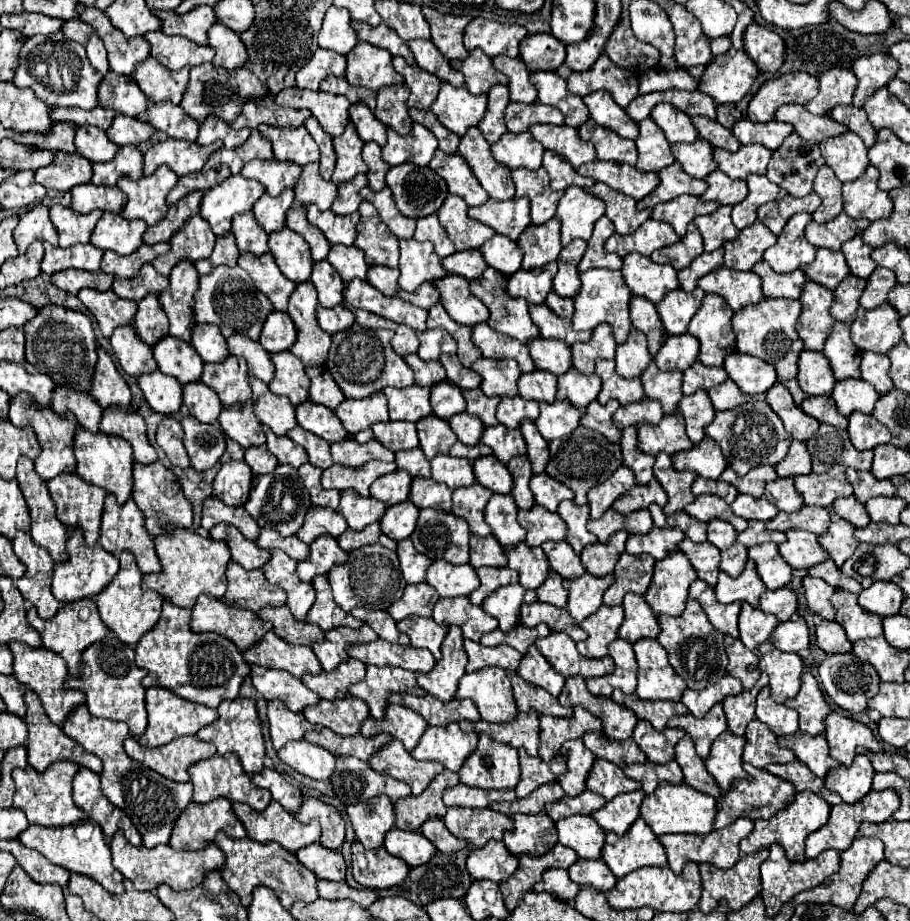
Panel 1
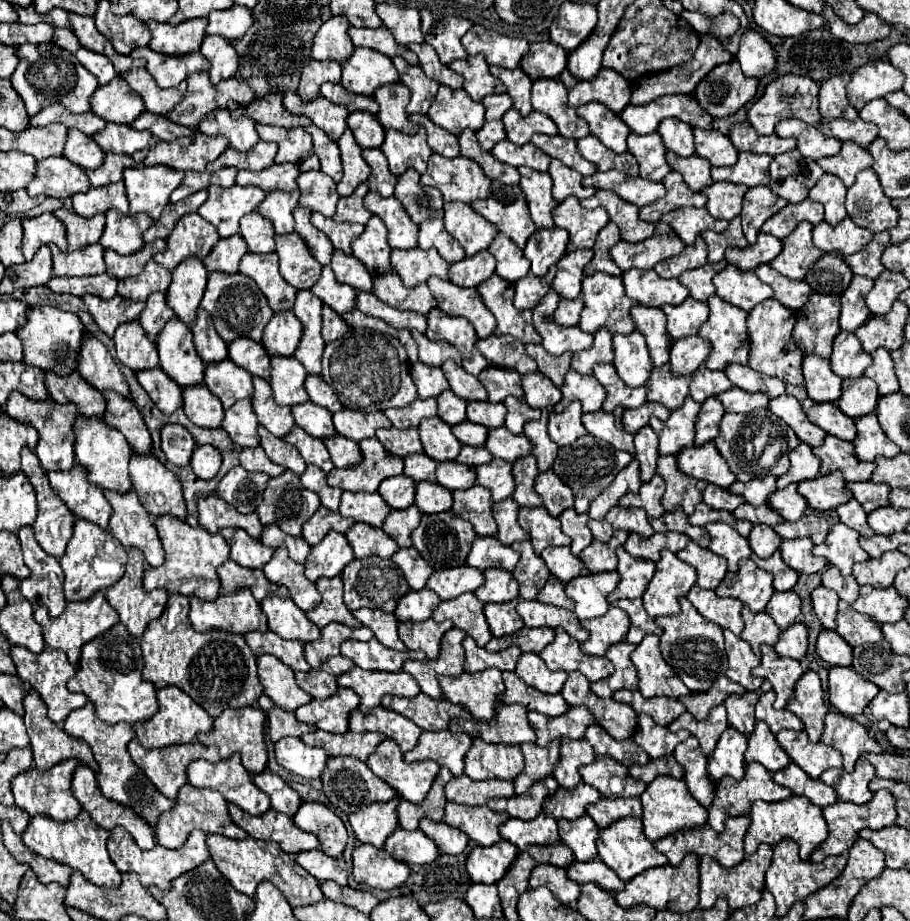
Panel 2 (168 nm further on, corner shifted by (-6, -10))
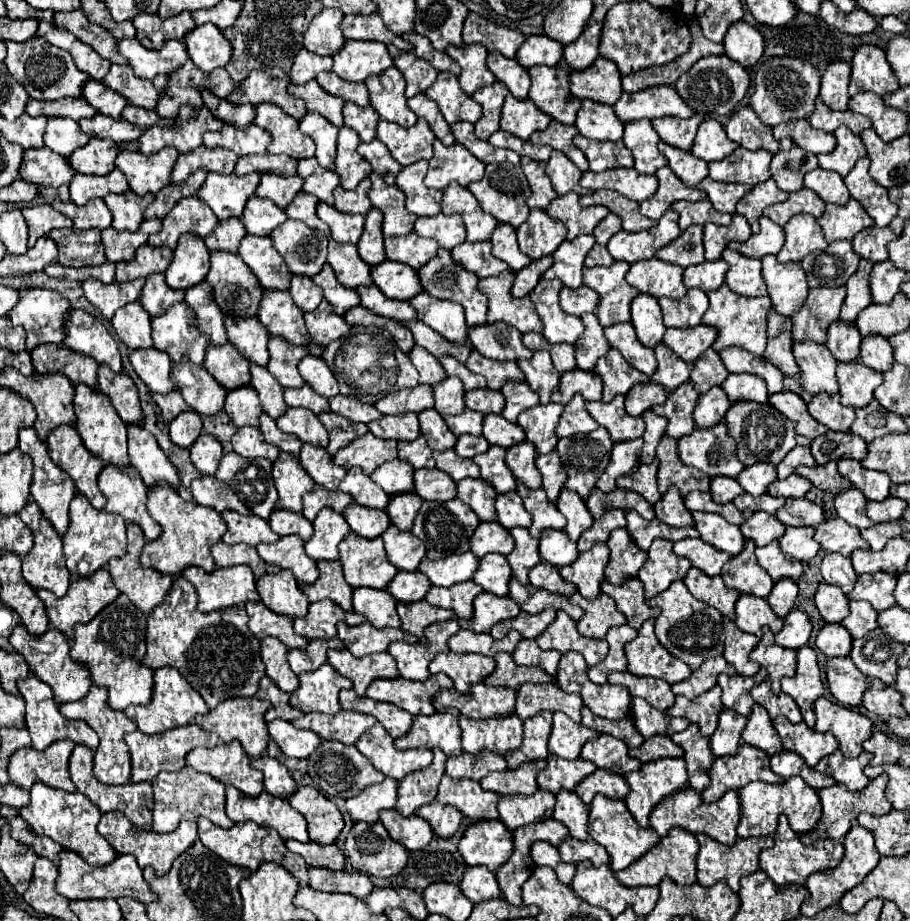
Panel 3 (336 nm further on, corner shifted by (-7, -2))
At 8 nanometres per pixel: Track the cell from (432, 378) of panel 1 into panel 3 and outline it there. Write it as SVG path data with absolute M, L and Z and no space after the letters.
M417 345L411 349L409 359L415 365L415 369L419 371L419 383L435 385L435 383L441 383L447 377L441 363L429 351L425 351L425 349L417 347Z

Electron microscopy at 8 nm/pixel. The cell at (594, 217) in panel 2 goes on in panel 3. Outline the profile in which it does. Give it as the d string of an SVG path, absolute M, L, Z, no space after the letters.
M567 193L553 199L547 205L547 215L555 221L561 221L567 227L567 239L575 239L581 233L593 233L593 227L609 213L601 205L581 207L577 193Z

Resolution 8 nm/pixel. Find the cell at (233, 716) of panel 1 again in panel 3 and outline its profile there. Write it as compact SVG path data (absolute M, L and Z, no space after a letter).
M235 697L235 699L221 701L215 709L211 709L205 715L197 715L195 723L205 731L217 733L225 743L231 743L233 739L239 739L249 757L261 757L267 749L267 743L269 743L269 731L267 731L267 723L263 719L263 713L267 709L271 709L269 701L261 701L257 697L247 697L247 699L245 697Z

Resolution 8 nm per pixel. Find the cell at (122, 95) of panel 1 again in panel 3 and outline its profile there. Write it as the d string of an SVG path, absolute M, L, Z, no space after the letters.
M89 79L87 83L83 83L81 93L83 93L83 99L89 101L101 115L121 119L121 111L127 105L127 101L119 93L111 91L109 87L103 87L101 81Z

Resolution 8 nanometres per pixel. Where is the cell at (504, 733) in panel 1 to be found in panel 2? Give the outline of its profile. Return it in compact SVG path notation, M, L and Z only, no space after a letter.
M498 705L498 719L490 723L476 721L478 735L486 743L502 745L522 745L536 743L536 731L528 721L528 709L522 705Z

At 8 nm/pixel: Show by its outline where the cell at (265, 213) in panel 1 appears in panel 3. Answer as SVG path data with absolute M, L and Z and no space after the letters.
M263 173L255 195L271 199L275 205L285 209L291 203L291 199L301 191L301 187L303 187L303 179L299 175L281 177L273 173Z

